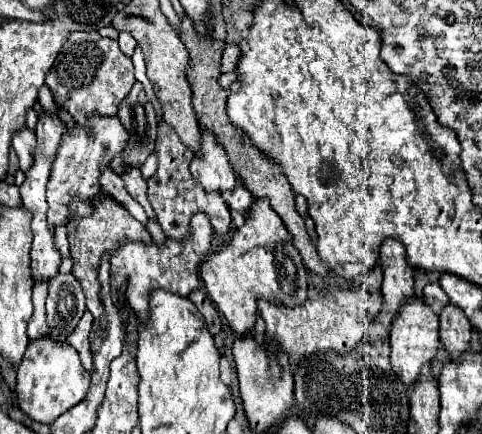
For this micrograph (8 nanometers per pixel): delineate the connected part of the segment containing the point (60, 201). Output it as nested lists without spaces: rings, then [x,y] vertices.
[[[90,116],[90,120],[86,120],[88,130],[74,126],[72,132],[66,130],[66,134],[62,136],[62,144],[58,148],[58,154],[54,158],[52,164],[52,172],[50,172],[50,180],[47,184],[47,222],[48,228],[56,228],[60,224],[64,224],[70,218],[70,202],[72,198],[80,198],[84,202],[92,200],[92,196],[96,196],[100,192],[100,174],[104,168],[108,168],[110,160],[120,154],[126,146],[126,130],[122,128],[122,122],[118,120],[118,116]]]

